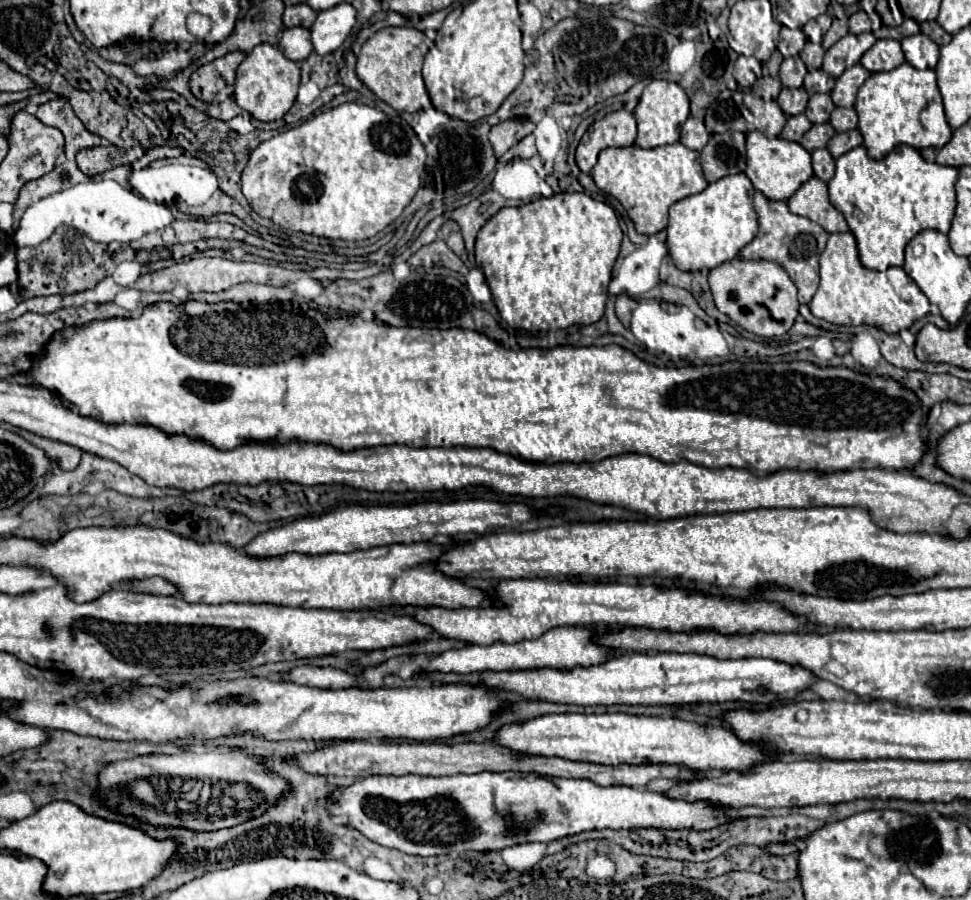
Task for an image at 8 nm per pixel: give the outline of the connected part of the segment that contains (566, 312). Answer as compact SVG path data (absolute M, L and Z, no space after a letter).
M560 192L522 206L500 208L476 236L476 264L482 268L494 304L510 328L546 332L574 324L594 324L604 316L608 282L620 252L622 230L610 206L580 192Z

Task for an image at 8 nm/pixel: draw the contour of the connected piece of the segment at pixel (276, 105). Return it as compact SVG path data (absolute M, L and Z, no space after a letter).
M258 44L252 52L246 54L242 64L238 66L234 100L256 120L270 122L270 120L282 118L290 110L298 94L298 86L300 86L300 64L294 60L288 60L272 44Z

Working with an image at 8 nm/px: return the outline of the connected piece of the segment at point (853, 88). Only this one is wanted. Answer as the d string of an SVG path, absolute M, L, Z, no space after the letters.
M854 64L852 68L844 70L844 74L836 80L832 88L832 100L836 106L854 106L856 94L864 80L870 76L870 72L862 64Z

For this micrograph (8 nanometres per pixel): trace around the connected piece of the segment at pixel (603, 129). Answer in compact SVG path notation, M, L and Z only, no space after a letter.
M618 110L596 120L582 136L576 148L576 164L582 172L590 172L600 150L608 146L632 146L636 140L636 120L628 110Z

